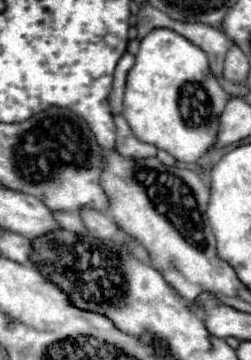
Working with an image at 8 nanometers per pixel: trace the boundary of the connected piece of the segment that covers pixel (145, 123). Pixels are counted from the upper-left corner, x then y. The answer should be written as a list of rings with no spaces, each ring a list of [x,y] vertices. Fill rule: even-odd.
[[[154,29],[140,41],[136,63],[128,71],[122,115],[140,141],[168,151],[176,161],[192,163],[212,147],[218,133],[218,117],[226,99],[226,91],[220,87],[214,73],[210,73],[210,65],[202,49],[198,49],[172,29]]]

